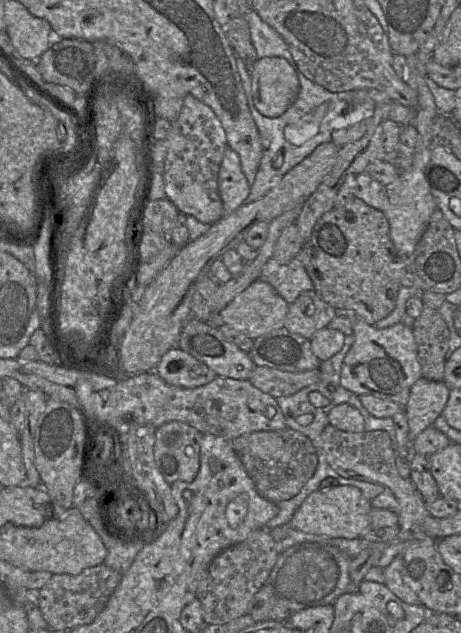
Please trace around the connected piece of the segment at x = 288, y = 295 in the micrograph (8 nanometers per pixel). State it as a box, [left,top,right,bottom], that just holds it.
[258,256,314,305]

